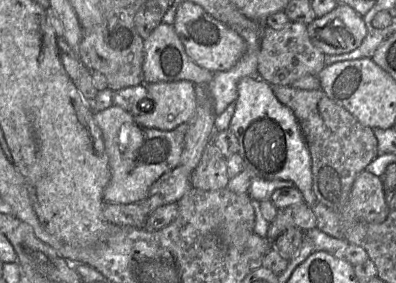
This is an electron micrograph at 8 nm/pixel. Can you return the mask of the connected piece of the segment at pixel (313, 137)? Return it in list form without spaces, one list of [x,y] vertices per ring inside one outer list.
[[[271,85],[271,88],[276,98],[293,111],[301,128],[311,155],[312,190],[316,201],[336,213],[343,212],[356,176],[379,154],[373,129],[362,125],[322,89],[302,90],[283,85]]]

